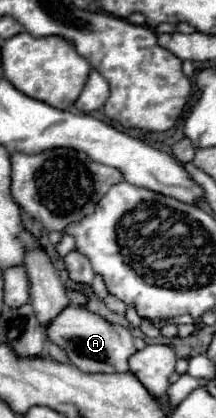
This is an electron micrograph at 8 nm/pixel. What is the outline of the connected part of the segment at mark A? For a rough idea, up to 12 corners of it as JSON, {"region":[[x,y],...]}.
{"region":[[67,305],[45,337],[85,373],[125,373],[129,329]]}

